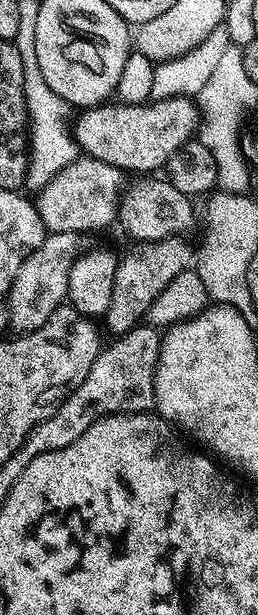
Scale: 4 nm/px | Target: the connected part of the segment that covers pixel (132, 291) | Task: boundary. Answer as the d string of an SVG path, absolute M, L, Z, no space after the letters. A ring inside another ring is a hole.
M172 236L162 240L146 240L133 246L133 249L117 261L115 270L115 286L111 290L111 306L107 306L103 323L104 331L116 338L127 334L138 327L146 319L151 304L163 293L167 284L182 272L191 268L195 260L195 252L189 249L188 239Z

